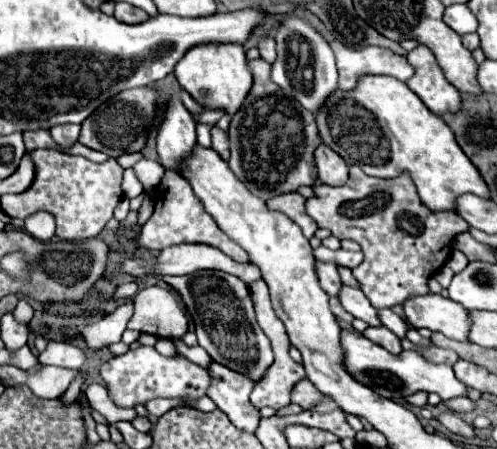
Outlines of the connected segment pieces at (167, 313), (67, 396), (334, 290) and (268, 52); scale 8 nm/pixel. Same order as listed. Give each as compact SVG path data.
M149 286L135 294L135 314L127 328L159 338L183 338L189 332L189 318L179 296L169 286Z
M79 374L79 376L77 376L77 380L73 380L73 384L65 390L65 394L63 394L59 400L61 400L61 402L65 402L65 404L73 404L73 402L77 400L79 392L81 392L81 384L83 384L83 374Z
M317 262L317 276L321 280L321 286L325 288L325 292L329 292L331 296L339 296L343 282L339 278L337 266L335 264L325 264L325 262Z
M269 36L261 38L261 40L259 40L259 52L261 52L261 58L263 58L263 60L267 60L269 64L273 64L273 62L275 62L275 58L277 58L275 40L273 40L273 38L269 38Z

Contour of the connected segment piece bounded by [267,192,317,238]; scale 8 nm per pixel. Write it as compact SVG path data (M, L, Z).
M285 192L285 194L277 194L273 198L267 200L267 206L273 210L281 210L285 212L295 224L301 226L303 234L307 238L313 236L313 232L317 230L317 224L313 222L313 218L305 212L305 198L297 192Z

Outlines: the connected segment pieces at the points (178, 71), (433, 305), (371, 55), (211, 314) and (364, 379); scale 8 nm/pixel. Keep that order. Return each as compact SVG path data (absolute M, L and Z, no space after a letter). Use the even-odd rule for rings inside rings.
M205 44L205 48L193 48L193 52L187 52L175 68L175 76L185 92L191 94L191 98L201 104L207 110L221 108L229 116L241 108L243 100L253 88L253 74L247 66L245 50L241 44Z
M425 294L407 300L403 308L413 328L429 328L433 332L445 334L447 338L469 342L473 320L469 316L469 310L455 300L437 294Z
M331 40L329 46L333 48L337 58L339 90L353 90L359 78L367 74L387 74L405 82L415 72L415 68L409 64L405 56L389 52L387 48L379 46L347 48L337 40Z
M197 270L185 276L163 276L163 280L183 296L183 302L195 322L199 346L203 346L215 362L245 372L253 380L259 380L265 368L269 368L273 362L273 352L269 338L255 320L249 288L237 276L219 270ZM199 302L205 306L199 306Z
M341 330L341 348L345 358L347 372L361 384L369 386L373 392L377 392L383 398L399 400L407 398L417 390L425 392L437 392L441 400L449 400L455 396L467 394L467 388L455 378L453 368L447 364L429 364L419 352L415 350L403 350L401 354L389 354L385 348L373 344L363 334L355 330Z

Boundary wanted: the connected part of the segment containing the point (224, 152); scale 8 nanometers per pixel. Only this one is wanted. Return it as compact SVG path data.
M211 128L211 138L213 138L213 150L223 160L229 160L229 136L219 128Z

